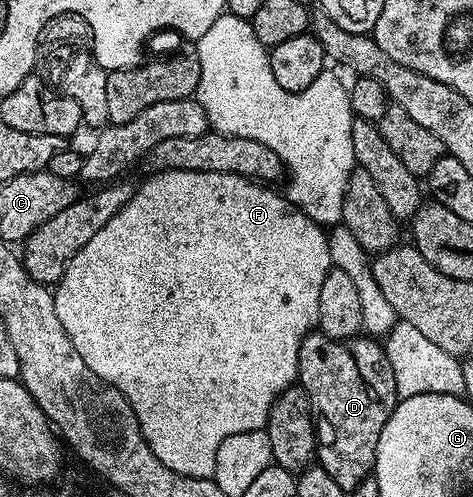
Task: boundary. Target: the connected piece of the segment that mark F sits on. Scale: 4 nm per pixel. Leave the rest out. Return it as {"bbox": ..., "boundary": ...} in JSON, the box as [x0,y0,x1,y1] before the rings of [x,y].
{"bbox":[53,16,357,478],"boundary":[[[219,16],[217,22],[213,22],[213,26],[209,26],[209,30],[205,30],[203,37],[197,41],[197,48],[201,78],[194,99],[198,100],[205,110],[208,125],[214,131],[224,132],[227,136],[253,138],[277,153],[288,169],[294,168],[295,180],[299,184],[293,185],[291,192],[295,195],[300,209],[294,208],[285,197],[278,196],[271,189],[274,187],[253,180],[250,176],[241,176],[238,172],[202,172],[170,168],[167,172],[148,175],[148,180],[132,191],[131,197],[117,210],[117,214],[113,214],[113,218],[109,218],[109,222],[105,222],[105,226],[101,226],[101,230],[97,230],[97,234],[93,234],[93,238],[89,238],[89,242],[81,246],[81,250],[77,250],[65,274],[59,283],[54,285],[53,295],[57,318],[61,318],[61,326],[65,326],[65,332],[69,334],[77,354],[83,359],[85,366],[93,370],[93,374],[97,374],[106,384],[112,384],[117,390],[121,390],[121,394],[125,394],[137,414],[143,437],[145,442],[149,442],[153,454],[157,454],[157,458],[161,458],[161,462],[165,462],[165,466],[169,466],[169,470],[177,474],[193,478],[211,478],[214,477],[217,466],[217,446],[221,446],[221,442],[225,442],[225,438],[233,434],[266,429],[267,419],[271,417],[271,408],[274,407],[275,401],[296,383],[303,342],[316,331],[319,323],[317,305],[321,299],[321,286],[333,267],[328,233],[319,229],[319,224],[334,226],[342,221],[345,190],[357,165],[351,133],[351,94],[348,85],[343,85],[331,70],[323,71],[309,87],[299,92],[290,92],[283,88],[271,69],[268,45],[260,42],[250,19],[245,16]]]}

